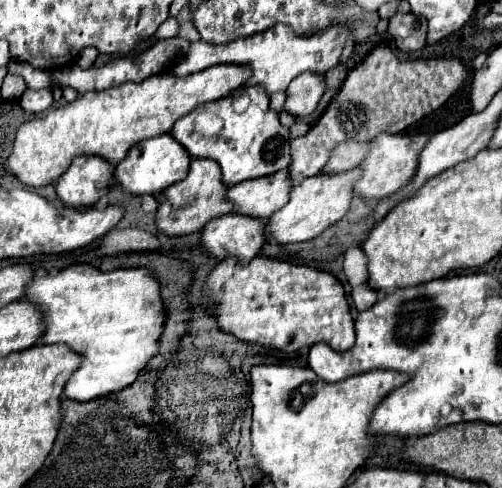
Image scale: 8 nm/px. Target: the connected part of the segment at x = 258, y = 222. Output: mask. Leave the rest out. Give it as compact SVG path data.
M226 214L210 220L202 234L202 246L216 258L238 256L248 264L264 246L264 218L248 218L244 214Z

